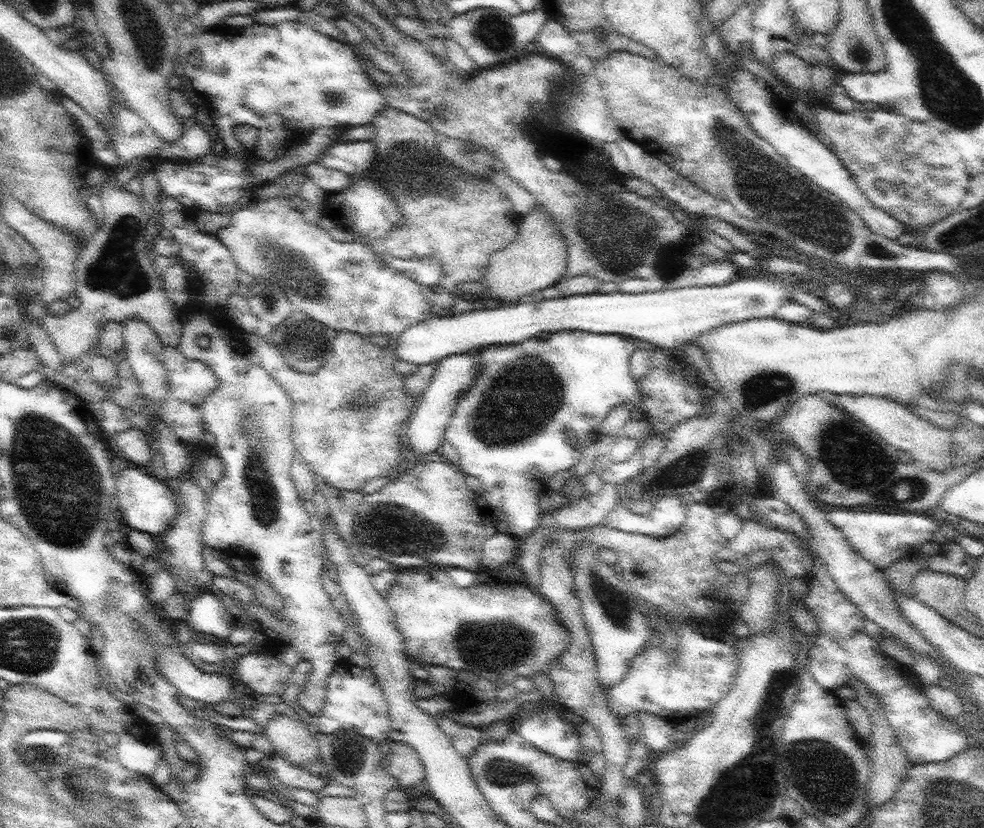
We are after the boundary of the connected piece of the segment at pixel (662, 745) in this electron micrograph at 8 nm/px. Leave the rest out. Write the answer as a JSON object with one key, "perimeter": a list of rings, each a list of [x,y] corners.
{"perimeter":[[[638,712],[638,722],[640,722],[644,735],[644,742],[652,750],[660,750],[660,752],[669,751],[674,744],[672,735],[675,733],[675,724],[666,718],[655,716],[654,714]]]}

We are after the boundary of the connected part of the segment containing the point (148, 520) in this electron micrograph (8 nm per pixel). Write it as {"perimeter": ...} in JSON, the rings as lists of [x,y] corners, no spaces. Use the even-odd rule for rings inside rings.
{"perimeter":[[[130,466],[115,479],[119,514],[122,514],[125,519],[123,524],[162,537],[174,524],[181,508],[178,495],[173,493],[166,482],[150,476],[148,468]]]}

